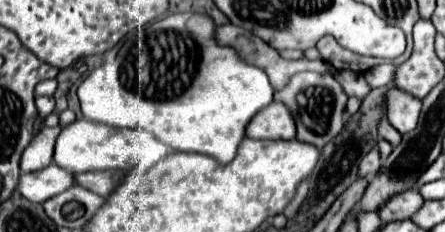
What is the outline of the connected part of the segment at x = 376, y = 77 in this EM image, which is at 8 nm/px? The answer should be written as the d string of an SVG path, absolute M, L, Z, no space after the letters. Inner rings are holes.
M382 63L376 69L370 69L368 73L364 73L364 77L370 87L386 87L386 85L392 85L392 71L394 69L396 69L396 65Z

